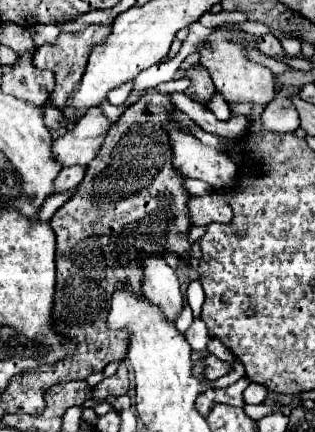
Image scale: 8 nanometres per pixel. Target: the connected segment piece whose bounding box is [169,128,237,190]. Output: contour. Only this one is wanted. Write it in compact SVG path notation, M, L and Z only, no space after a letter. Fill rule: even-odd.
M181 128L169 130L169 142L173 148L173 168L181 176L203 180L213 190L225 188L235 182L237 166L225 152L205 146Z

